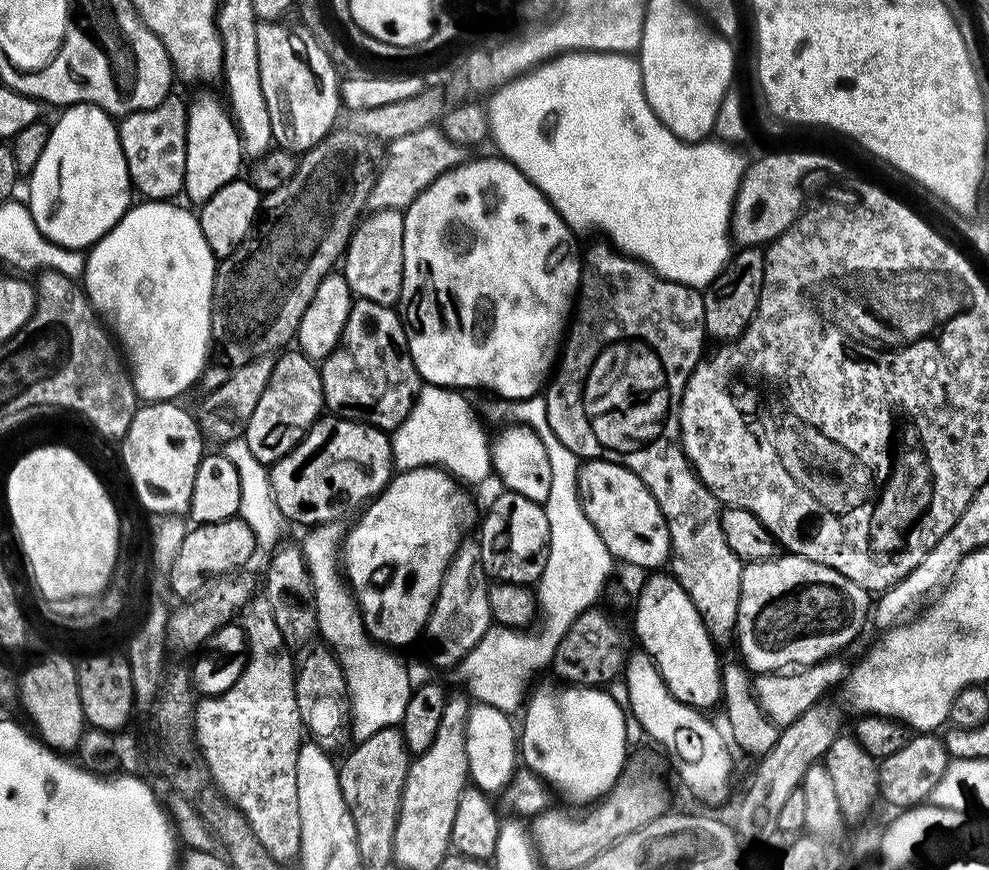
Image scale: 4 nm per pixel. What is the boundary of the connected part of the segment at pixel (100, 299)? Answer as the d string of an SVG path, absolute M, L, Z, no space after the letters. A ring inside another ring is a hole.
M145 199L140 203L144 204L139 204L139 202L133 203L131 207L129 207L127 214L125 214L100 241L87 249L84 271L82 273L82 288L93 308L95 308L97 313L110 325L111 331L114 333L115 339L118 341L119 347L126 357L126 368L130 373L132 388L135 390L137 397L144 402L168 402L168 392L175 392L176 394L176 388L180 388L180 384L184 384L184 380L190 380L195 385L197 381L201 379L200 371L204 368L204 355L207 354L208 356L210 352L210 340L207 335L205 335L205 337L199 336L196 331L198 331L199 328L203 328L204 330L209 327L209 313L207 311L199 312L196 308L204 308L204 310L211 309L212 291L214 290L214 282L216 281L218 257L210 250L210 246L206 242L206 238L200 229L200 221L193 213L191 216L186 209L179 208L178 205L172 204L176 202ZM152 332L156 332L156 340L160 343L157 348L148 341L152 336Z

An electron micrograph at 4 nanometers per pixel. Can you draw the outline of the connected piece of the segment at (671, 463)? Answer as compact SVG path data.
M551 383L547 385L546 395L543 397L550 430L554 430L554 434L560 439L562 446L566 446L575 456L581 458L609 460L622 465L638 478L642 478L646 490L650 490L650 494L654 494L654 502L658 502L668 523L668 533L672 543L670 574L682 586L682 590L686 590L690 602L694 602L694 610L698 610L708 635L717 645L723 646L727 640L729 643L736 635L736 619L738 618L738 602L742 594L744 564L734 554L734 550L730 550L730 546L726 542L726 534L722 534L720 501L696 477L692 463L686 458L686 454L680 446L677 417L672 412L667 412L664 424L658 424L660 416L658 416L658 412L652 416L652 400L654 400L654 406L664 406L662 398L656 400L654 394L644 398L644 408L638 408L638 404L640 404L638 396L608 396L608 392L594 392L592 396L576 396L576 398L566 396L566 400L564 400L562 396L554 396L554 386Z

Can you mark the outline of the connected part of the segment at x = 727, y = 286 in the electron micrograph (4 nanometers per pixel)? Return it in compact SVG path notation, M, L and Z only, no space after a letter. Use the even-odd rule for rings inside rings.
M756 248L737 251L726 266L703 291L702 325L705 333L718 342L730 342L743 335L744 330L755 317L756 308L762 296L765 255ZM740 252L740 253L739 253Z

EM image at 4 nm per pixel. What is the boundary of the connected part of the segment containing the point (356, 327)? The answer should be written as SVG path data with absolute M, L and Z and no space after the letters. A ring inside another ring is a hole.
M369 300L353 301L337 346L321 361L319 367L325 407L334 414L348 413L351 419L372 424L381 431L395 431L403 420L401 412L397 411L397 404L411 405L414 394L419 393L422 387L415 366L410 362L406 363L405 344L406 328L395 307L384 307L380 303L371 303ZM374 336L376 336L376 344L371 341Z

